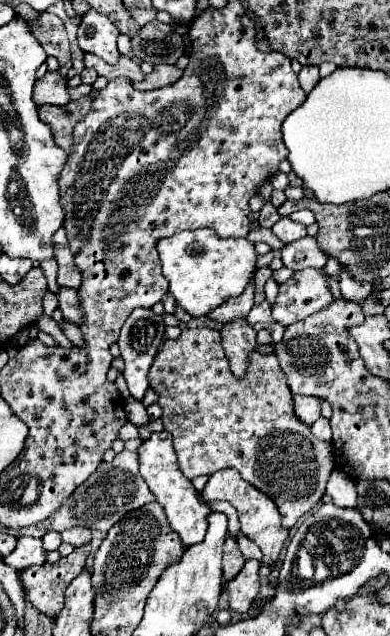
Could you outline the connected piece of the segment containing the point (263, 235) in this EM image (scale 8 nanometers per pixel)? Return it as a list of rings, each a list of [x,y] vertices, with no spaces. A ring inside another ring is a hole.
[[[265,227],[251,229],[251,231],[249,231],[249,235],[247,235],[247,239],[251,239],[253,243],[263,241],[263,243],[267,243],[273,251],[279,251],[279,249],[283,249],[283,247],[285,247],[285,243],[283,243],[281,239],[277,239],[277,237],[271,233],[271,229],[265,229]]]

